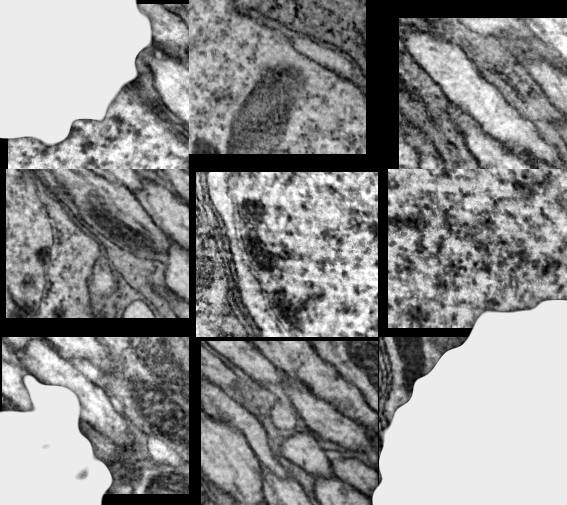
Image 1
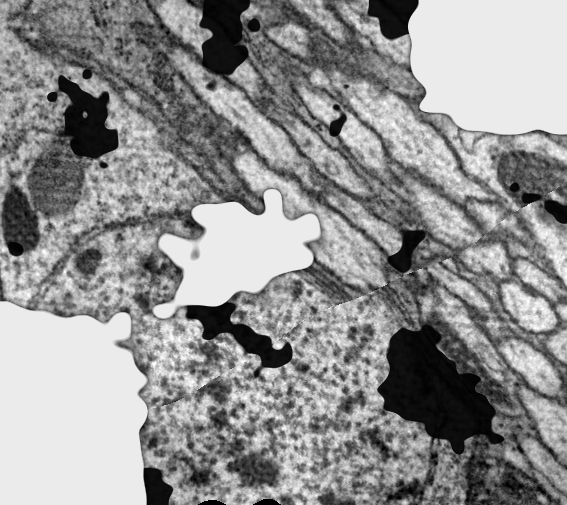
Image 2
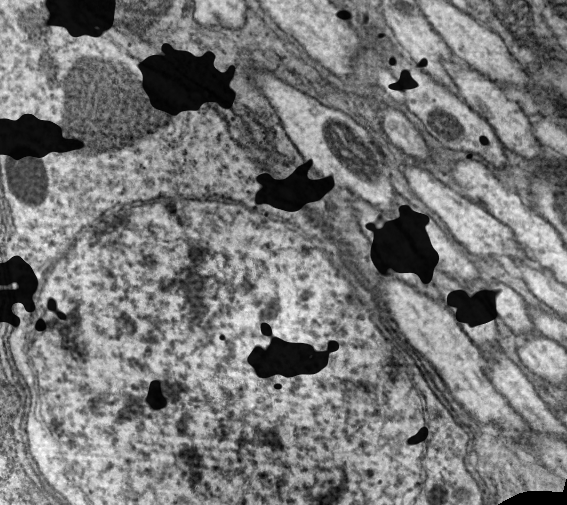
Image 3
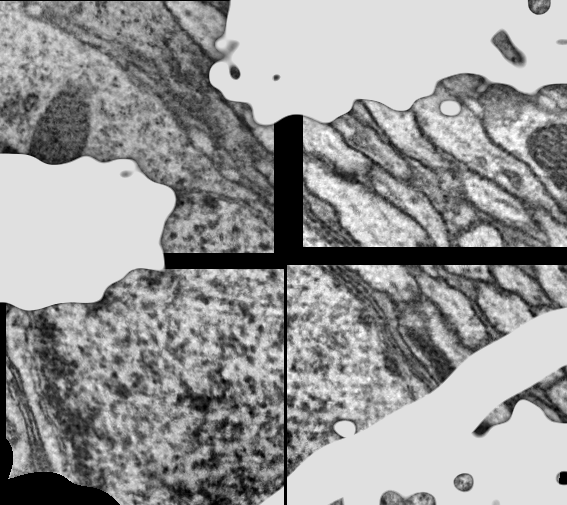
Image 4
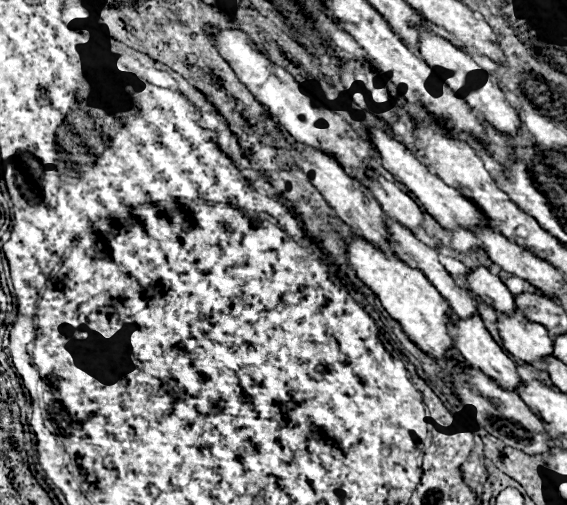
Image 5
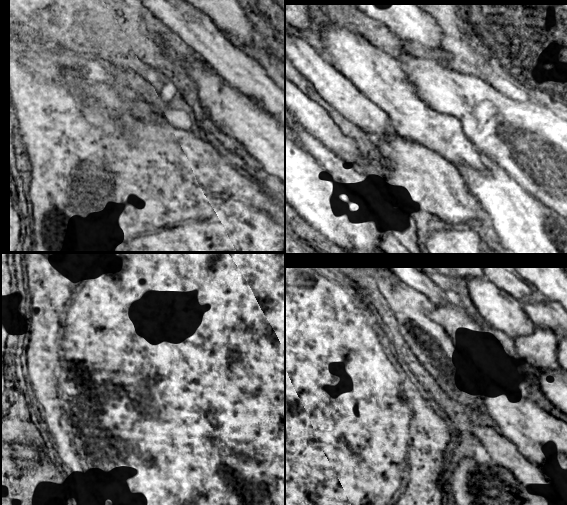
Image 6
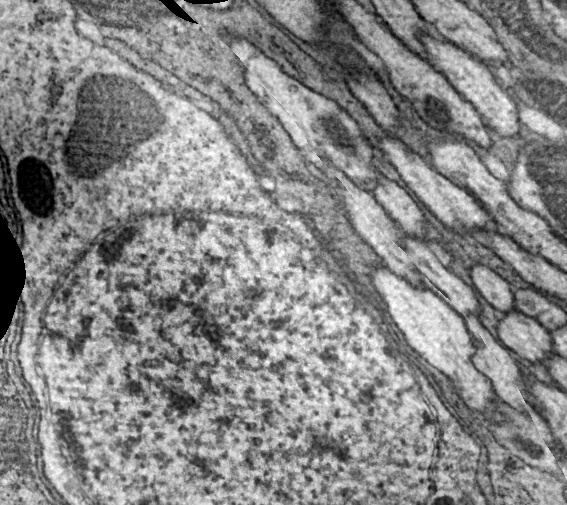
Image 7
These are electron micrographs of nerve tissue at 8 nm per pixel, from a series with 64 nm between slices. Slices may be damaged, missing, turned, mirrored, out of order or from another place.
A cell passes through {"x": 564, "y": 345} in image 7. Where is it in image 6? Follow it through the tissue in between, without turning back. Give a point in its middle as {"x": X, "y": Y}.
{"x": 548, "y": 314}

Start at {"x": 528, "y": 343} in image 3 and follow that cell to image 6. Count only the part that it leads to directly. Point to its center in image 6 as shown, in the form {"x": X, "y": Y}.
{"x": 504, "y": 312}

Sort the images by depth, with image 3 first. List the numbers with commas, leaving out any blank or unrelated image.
3, 7, 5, 1, 4, 2, 6

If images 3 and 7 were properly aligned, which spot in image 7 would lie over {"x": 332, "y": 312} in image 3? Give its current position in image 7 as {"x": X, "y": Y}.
{"x": 341, "y": 323}

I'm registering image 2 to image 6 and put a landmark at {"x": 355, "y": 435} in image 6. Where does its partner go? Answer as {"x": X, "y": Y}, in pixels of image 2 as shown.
{"x": 378, "y": 426}

